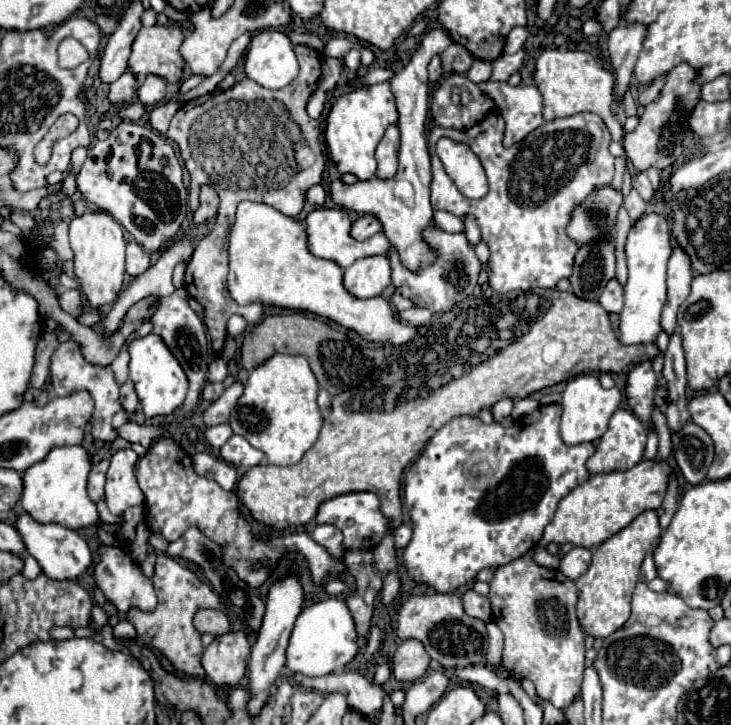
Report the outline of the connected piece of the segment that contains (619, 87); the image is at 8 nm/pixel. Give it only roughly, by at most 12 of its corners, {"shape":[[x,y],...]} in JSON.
{"shape":[[622,24],[608,48],[622,102],[646,28]]}

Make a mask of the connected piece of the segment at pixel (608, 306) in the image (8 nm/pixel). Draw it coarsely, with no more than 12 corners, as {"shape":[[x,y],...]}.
{"shape":[[612,278],[600,294],[606,312],[620,312],[624,286]]}

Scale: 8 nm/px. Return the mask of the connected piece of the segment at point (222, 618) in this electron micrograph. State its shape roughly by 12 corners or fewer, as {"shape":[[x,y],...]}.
{"shape":[[202,608],[194,614],[198,632],[220,636],[230,630],[222,610]]}

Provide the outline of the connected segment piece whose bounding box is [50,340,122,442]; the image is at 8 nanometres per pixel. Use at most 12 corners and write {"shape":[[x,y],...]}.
{"shape":[[70,340],[52,354],[56,396],[88,390],[90,432],[114,442],[112,416],[122,408],[110,366],[90,364]]}

